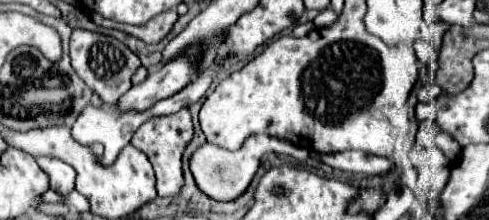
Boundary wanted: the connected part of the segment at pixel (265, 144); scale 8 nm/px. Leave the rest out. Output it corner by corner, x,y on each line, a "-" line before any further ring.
255,135
255,137
249,137
241,149
237,151
227,151
227,149
219,149
217,145
211,145
211,143
205,143
201,145
193,155
191,155
191,171
193,171
193,177
195,177
195,183
197,187
209,195
211,199
217,199
217,201
233,201
235,197
239,197
247,185
251,183
253,175
257,173
257,167
259,167
259,159
263,153
267,151
293,151
293,157
299,159
299,161
305,161
309,157
309,151
303,149
303,147
297,147
297,145
291,145
289,141
279,141
275,137
263,137
263,135

